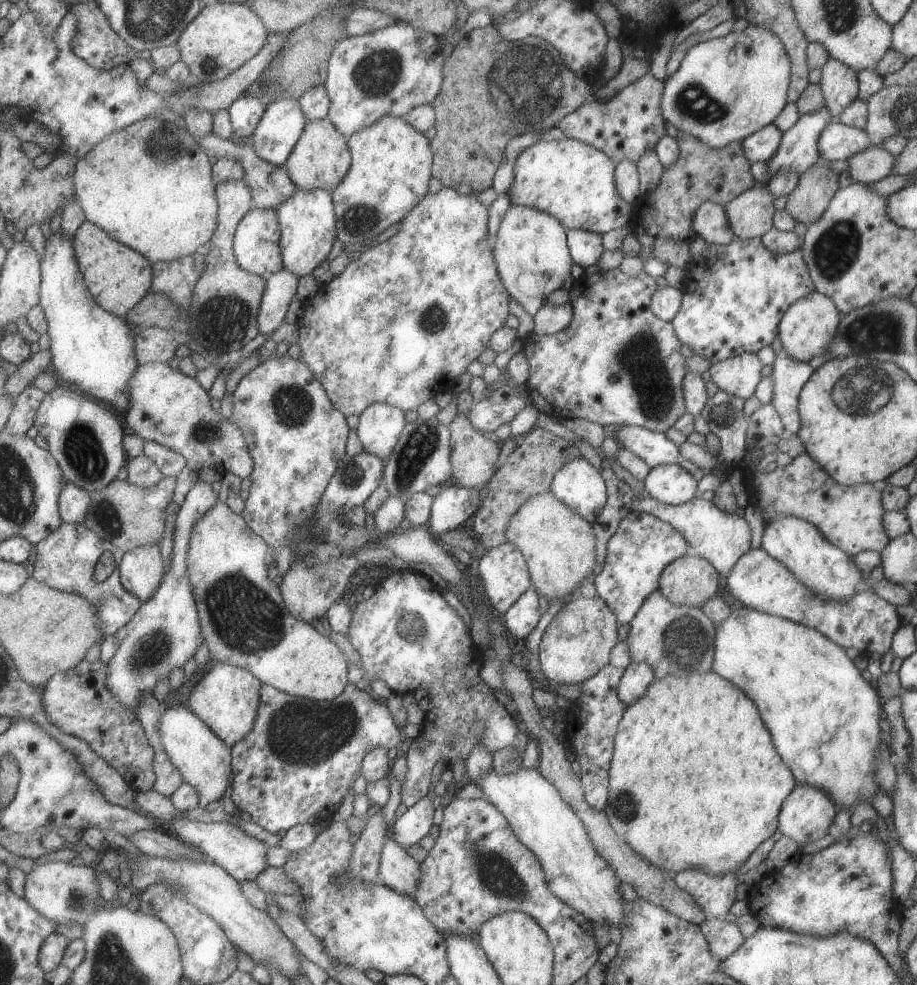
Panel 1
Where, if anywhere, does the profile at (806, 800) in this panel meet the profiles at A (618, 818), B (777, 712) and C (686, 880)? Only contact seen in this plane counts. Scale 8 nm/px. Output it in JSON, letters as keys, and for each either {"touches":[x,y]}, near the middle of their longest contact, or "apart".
{"A":{"touches":[781,804]},"B":{"touches":[820,791]},"C":"apart"}

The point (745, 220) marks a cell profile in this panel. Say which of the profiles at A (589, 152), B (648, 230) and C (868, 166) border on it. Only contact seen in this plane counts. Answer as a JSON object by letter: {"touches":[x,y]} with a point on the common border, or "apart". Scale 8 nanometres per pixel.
{"A":"apart","B":{"touches":[739,194]},"C":"apart"}

